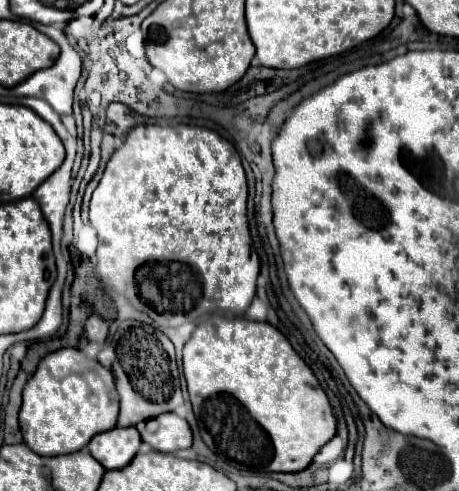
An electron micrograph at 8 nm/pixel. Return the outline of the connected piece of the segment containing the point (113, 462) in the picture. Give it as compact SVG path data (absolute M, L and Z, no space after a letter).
M114 427L94 435L88 443L88 453L106 469L120 469L132 461L140 443L136 427Z

